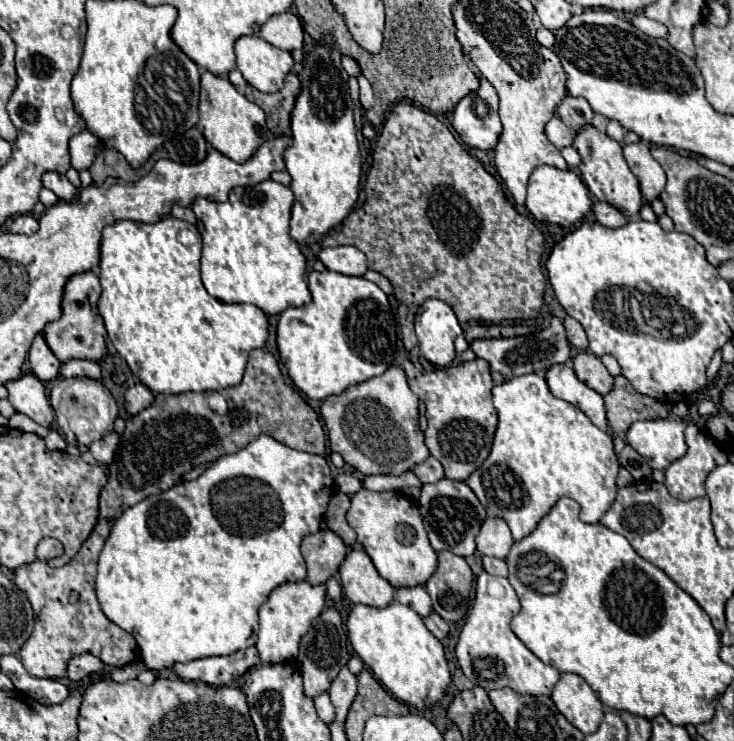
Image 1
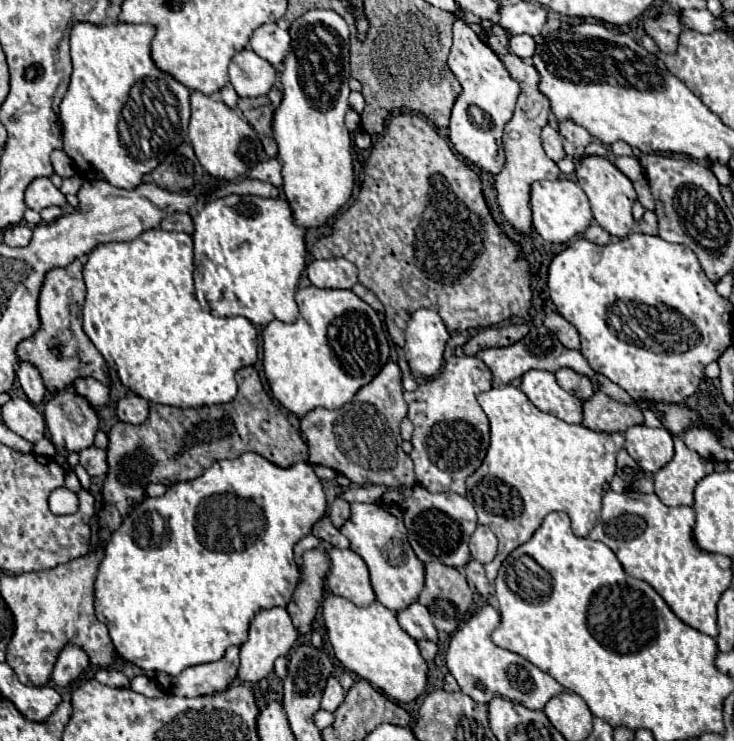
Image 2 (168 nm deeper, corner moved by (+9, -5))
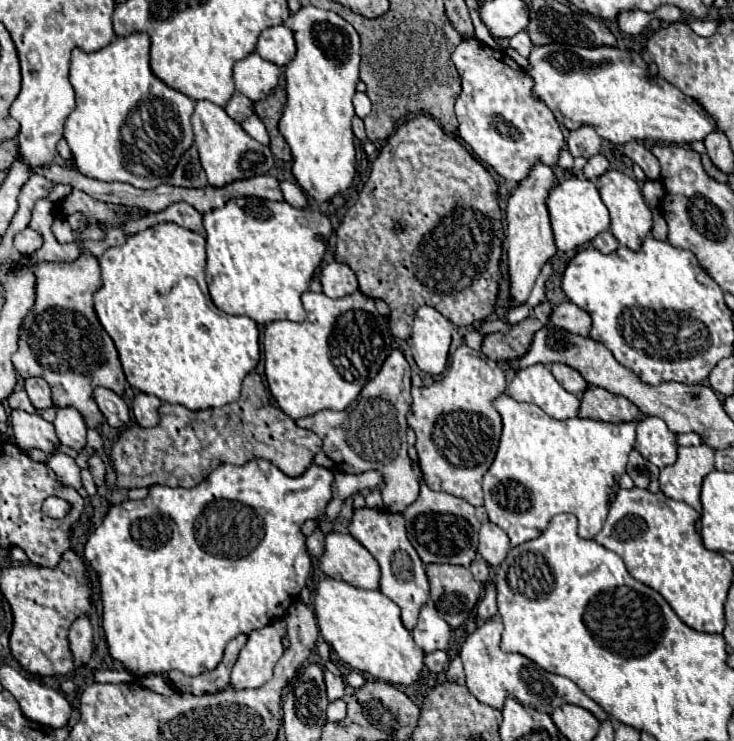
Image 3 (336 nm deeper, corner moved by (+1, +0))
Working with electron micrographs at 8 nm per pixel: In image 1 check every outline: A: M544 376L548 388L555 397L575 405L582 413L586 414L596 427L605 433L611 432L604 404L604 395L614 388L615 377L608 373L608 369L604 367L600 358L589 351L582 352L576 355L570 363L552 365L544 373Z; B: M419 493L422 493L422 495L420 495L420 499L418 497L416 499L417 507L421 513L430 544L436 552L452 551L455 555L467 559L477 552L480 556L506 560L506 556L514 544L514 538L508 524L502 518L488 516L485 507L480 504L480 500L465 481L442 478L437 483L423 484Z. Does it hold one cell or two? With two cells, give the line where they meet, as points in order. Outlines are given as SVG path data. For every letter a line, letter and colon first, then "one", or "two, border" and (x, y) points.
A: two, border (570, 363), (569, 365), (575, 374), (603, 396)
B: two, border (487, 515), (474, 538), (477, 551)

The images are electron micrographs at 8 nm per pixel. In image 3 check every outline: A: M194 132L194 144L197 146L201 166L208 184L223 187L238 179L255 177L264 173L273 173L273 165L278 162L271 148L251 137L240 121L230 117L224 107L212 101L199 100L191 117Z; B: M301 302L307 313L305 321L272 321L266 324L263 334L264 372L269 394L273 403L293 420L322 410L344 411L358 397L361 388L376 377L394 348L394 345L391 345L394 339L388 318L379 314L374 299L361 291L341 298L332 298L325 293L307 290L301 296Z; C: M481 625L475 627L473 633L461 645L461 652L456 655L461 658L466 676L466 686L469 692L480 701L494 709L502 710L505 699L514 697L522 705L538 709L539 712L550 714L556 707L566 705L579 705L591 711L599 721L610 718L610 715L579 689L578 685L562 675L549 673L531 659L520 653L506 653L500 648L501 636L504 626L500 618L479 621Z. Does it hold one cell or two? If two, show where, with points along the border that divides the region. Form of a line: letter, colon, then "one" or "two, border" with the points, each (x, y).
A: one
B: one
C: one

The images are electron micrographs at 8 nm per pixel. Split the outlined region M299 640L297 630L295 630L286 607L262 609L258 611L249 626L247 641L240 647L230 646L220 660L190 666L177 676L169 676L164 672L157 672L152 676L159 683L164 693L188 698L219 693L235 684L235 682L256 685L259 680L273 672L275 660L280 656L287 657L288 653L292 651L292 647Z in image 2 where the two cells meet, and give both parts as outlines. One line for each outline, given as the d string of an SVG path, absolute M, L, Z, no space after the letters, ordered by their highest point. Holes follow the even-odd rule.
M286 607L262 609L253 618L249 630L248 639L241 644L239 652L239 669L237 670L237 682L256 685L259 680L273 672L273 664L280 656L286 656L292 647L299 642L297 630L292 623Z
M230 646L223 658L208 664L190 666L177 676L164 672L154 673L154 680L166 694L194 698L219 693L237 682L240 647Z

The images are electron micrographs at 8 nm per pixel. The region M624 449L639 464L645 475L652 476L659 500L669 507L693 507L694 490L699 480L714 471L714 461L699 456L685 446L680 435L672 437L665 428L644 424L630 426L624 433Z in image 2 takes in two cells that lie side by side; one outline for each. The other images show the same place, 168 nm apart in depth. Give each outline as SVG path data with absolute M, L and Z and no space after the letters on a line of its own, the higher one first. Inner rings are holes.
M644 424L630 426L624 433L624 449L645 475L655 475L674 456L673 437L665 428Z
M680 435L673 437L674 456L652 476L659 500L669 507L693 507L694 490L699 480L714 471L714 461L699 456L685 446Z

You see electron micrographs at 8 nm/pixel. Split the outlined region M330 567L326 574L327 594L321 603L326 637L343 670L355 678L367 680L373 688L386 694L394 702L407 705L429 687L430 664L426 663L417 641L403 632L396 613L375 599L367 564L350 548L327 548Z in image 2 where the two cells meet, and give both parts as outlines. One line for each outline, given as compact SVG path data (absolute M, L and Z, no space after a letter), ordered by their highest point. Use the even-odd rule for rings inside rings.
M327 548L330 567L326 574L327 592L347 598L357 606L369 606L375 599L367 564L350 548Z
M327 592L321 603L326 637L343 670L355 678L367 680L373 688L386 694L394 702L407 705L429 687L430 664L426 663L417 647L417 641L403 632L396 613L374 600L369 606L357 606L336 594Z

